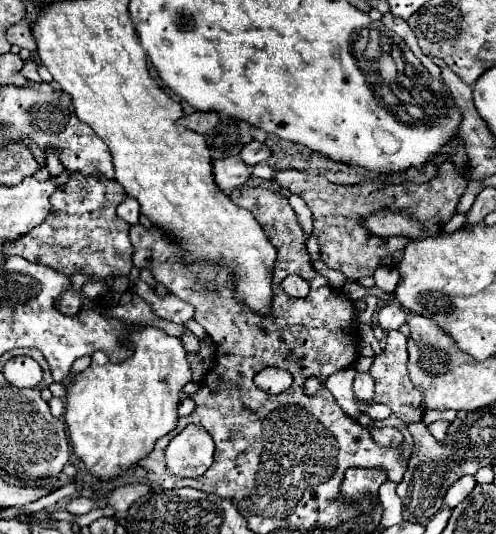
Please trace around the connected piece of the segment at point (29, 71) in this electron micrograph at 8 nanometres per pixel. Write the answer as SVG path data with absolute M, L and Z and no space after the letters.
M31 59L25 61L21 73L27 80L38 82L38 83L42 82L42 79L38 74L37 64Z

